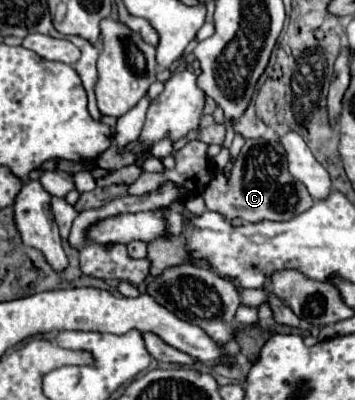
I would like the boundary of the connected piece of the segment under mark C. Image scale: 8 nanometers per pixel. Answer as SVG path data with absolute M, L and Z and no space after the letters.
M245 140L245 146L233 162L231 176L215 172L203 190L203 200L207 208L227 218L241 218L243 222L289 220L313 204L305 184L289 174L283 146L267 140Z

